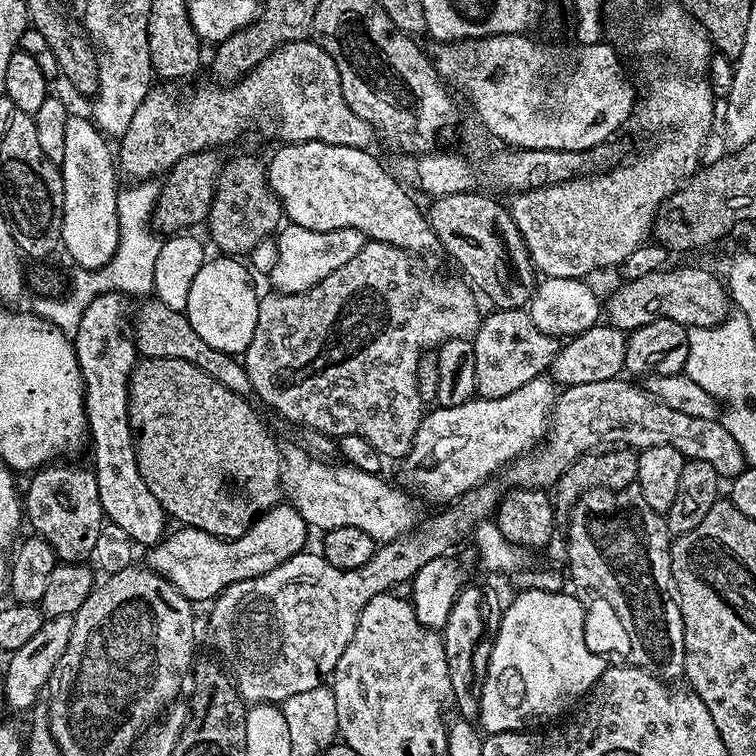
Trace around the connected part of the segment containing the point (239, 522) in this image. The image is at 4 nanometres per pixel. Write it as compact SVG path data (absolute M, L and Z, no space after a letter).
M144 358L137 363L136 369L128 377L128 417L132 427L132 435L136 437L136 461L138 470L142 474L142 482L150 486L150 494L158 498L158 502L164 507L165 513L172 516L181 525L189 528L197 528L211 536L217 536L219 540L236 540L269 508L276 507L282 496L282 485L280 482L280 465L282 463L281 445L276 445L274 437L268 433L266 425L260 421L260 416L248 405L245 397L234 394L234 390L226 390L222 382L210 378L198 366L190 362L182 362L178 358Z

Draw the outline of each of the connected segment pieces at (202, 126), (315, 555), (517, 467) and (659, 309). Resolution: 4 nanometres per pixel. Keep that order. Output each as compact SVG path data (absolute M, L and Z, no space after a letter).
M311 39L294 41L274 49L252 72L231 86L211 83L194 89L185 100L180 101L176 101L174 93L160 88L164 86L153 87L146 94L142 106L138 106L137 113L130 120L130 126L118 140L118 172L121 177L129 176L132 182L151 181L156 178L152 176L168 173L186 154L219 149L219 144L228 144L251 128L262 128L266 135L277 136L284 144L326 142L334 146L368 148L374 137L373 128L362 122L362 118L346 106L346 98L342 98L342 78L338 78L336 56L327 53Z
M488 486L473 488L451 506L445 507L448 509L441 516L425 524L423 521L406 536L381 543L370 562L366 562L366 566L358 566L358 570L338 570L338 566L330 566L319 551L305 550L258 578L234 582L224 589L211 605L212 644L220 651L219 659L241 700L249 705L279 705L294 694L321 687L338 666L338 658L342 658L346 646L350 646L350 638L354 638L354 630L366 602L375 596L391 593L399 583L411 581L426 562L448 554L463 532L471 533L477 524L493 515L497 503L497 493L492 493Z
M617 378L564 388L556 397L537 456L531 460L531 455L525 454L513 460L506 469L508 484L513 488L551 489L575 460L587 452L610 448L643 450L650 446L674 446L674 450L689 460L710 462L721 478L731 478L744 471L744 454L719 419L690 418L682 410L670 410L670 406L659 404L643 387L635 388L627 382L632 383Z
M672 267L621 283L621 288L606 300L607 319L626 334L655 320L673 320L689 329L718 327L727 319L730 315L730 297L721 277L719 280L714 273L704 268Z

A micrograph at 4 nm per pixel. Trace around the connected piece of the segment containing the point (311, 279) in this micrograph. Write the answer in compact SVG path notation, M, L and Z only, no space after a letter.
M291 222L285 223L275 233L274 239L278 246L278 262L274 262L274 270L270 280L277 293L305 292L314 287L326 274L334 274L338 266L346 266L358 250L366 243L365 236L353 228L338 228L335 232L322 230L306 230L306 226L298 226Z

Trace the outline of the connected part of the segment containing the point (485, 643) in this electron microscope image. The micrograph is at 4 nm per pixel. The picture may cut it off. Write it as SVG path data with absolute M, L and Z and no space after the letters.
M469 583L461 588L454 606L450 606L450 618L442 629L446 666L450 670L452 700L458 711L459 719L475 721L480 707L480 685L488 672L488 659L492 649L492 639L500 629L502 603L500 596L492 588L483 588L480 584Z

